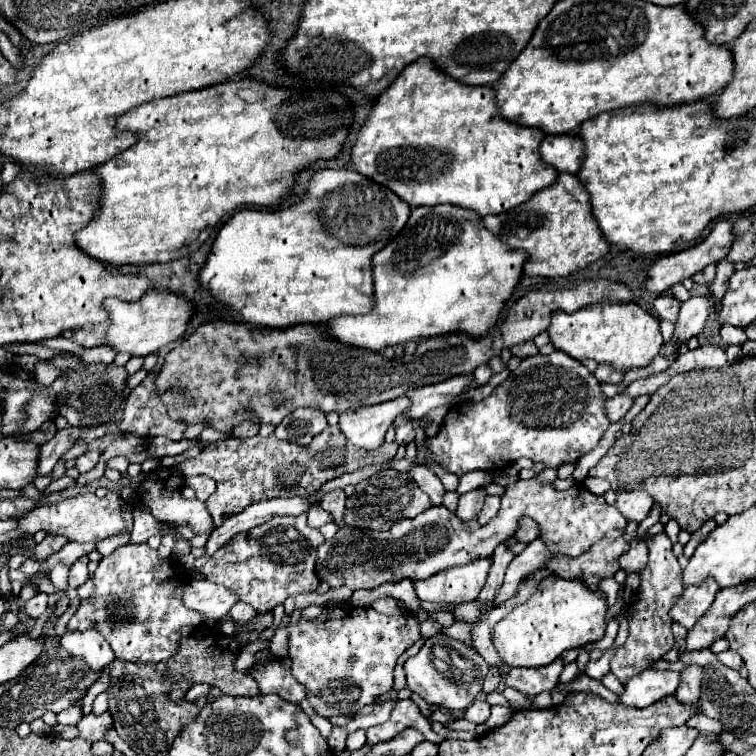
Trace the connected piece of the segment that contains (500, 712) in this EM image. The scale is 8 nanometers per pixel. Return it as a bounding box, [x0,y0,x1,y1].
[486,705,512,729]

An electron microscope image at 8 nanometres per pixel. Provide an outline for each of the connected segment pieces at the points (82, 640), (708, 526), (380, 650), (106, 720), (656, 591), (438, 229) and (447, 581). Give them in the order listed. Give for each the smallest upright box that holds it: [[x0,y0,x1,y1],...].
[[61,631,115,671],[685,519,717,557],[289,605,421,717],[77,713,113,741],[611,533,683,683],[329,205,525,351],[415,559,491,605]]

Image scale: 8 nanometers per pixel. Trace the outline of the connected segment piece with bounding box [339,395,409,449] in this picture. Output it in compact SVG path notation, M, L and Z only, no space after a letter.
M397 397L393 401L361 407L357 411L345 411L339 417L339 427L347 441L363 449L377 449L383 445L387 429L393 421L409 409L409 397Z

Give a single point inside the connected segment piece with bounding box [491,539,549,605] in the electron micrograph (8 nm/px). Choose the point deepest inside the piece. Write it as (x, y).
(536, 554)

